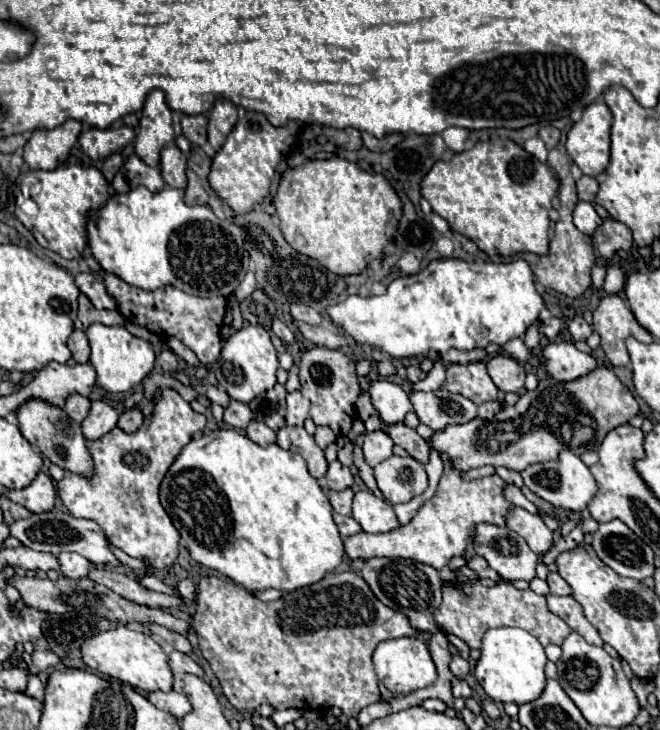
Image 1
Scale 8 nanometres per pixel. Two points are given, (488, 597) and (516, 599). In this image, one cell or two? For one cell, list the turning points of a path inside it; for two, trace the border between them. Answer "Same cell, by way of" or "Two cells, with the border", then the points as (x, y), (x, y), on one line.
Same cell, by way of (501, 602)

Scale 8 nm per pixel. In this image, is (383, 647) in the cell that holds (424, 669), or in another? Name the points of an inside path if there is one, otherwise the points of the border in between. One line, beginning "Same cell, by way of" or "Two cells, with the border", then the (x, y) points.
Same cell, by way of (415, 662)

